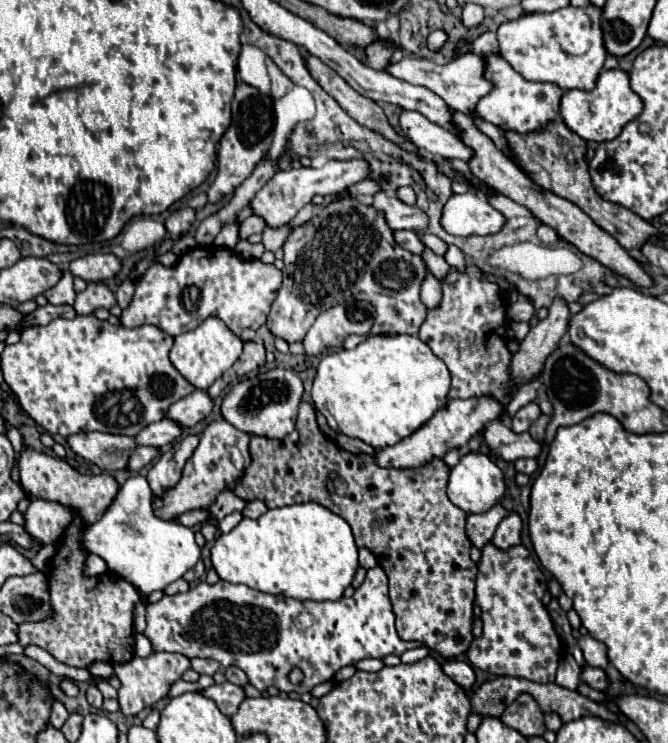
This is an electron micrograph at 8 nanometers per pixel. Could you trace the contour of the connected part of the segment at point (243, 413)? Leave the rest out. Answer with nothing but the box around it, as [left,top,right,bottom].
[222,369,302,439]

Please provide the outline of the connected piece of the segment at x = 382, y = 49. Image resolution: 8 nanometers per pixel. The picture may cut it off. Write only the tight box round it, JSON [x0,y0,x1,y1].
[366,41,392,71]

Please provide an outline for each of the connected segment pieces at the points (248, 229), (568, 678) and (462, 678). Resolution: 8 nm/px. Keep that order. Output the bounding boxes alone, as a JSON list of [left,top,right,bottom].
[[240,215,264,239],[556,655,580,689],[442,659,476,691]]

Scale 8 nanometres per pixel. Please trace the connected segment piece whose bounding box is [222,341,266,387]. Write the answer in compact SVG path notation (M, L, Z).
M246 341L244 343L244 351L238 357L238 361L234 363L234 367L222 375L222 381L224 381L222 387L230 385L236 375L244 375L244 373L248 373L252 369L258 369L264 363L266 363L266 349L264 349L264 345L256 343L256 341Z

